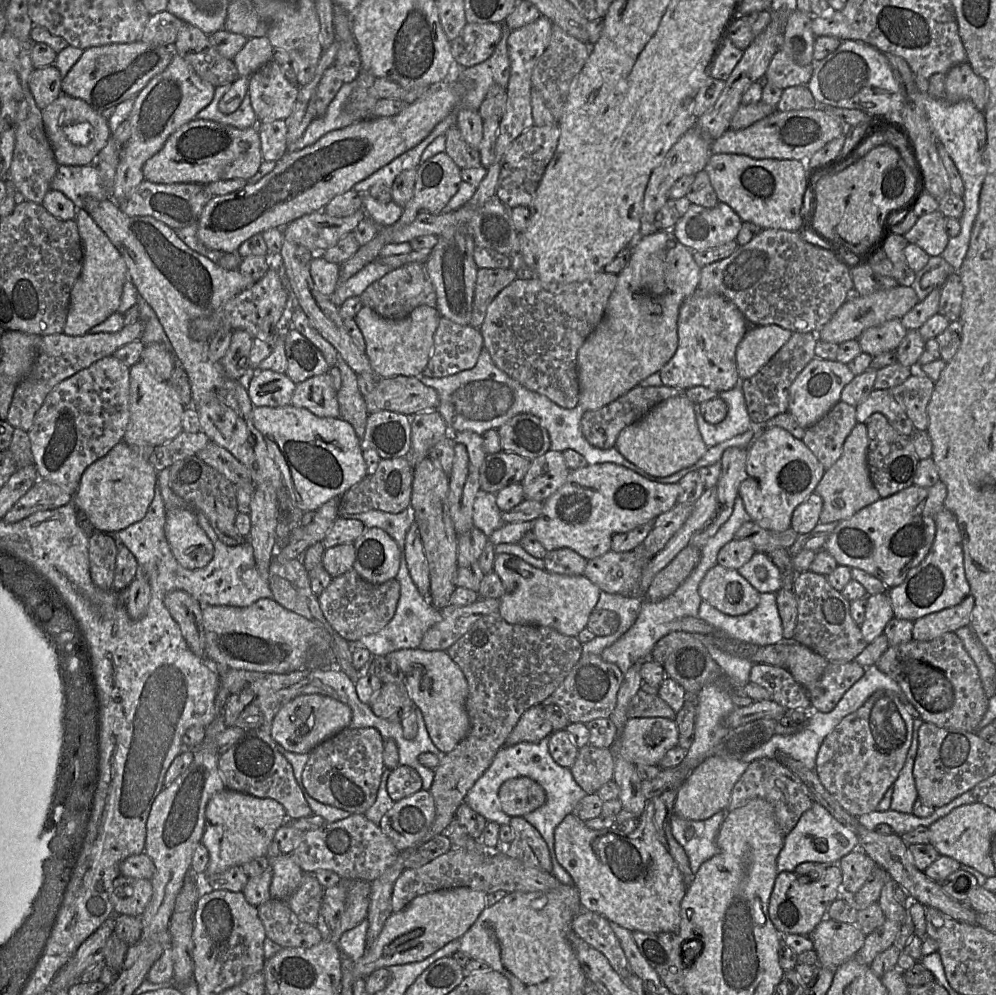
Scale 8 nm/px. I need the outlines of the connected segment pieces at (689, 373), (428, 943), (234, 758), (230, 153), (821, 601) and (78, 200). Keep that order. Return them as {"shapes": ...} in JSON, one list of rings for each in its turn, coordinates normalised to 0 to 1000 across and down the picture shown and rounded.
{"shapes":[[[[701,290],[684,307],[680,324],[681,348],[676,359],[661,374],[665,387],[692,391],[709,389],[721,395],[744,386],[740,374],[739,350],[753,326],[729,299]]],[[[470,891],[444,893],[419,901],[406,914],[393,918],[378,947],[353,970],[354,980],[366,984],[384,972],[421,967],[449,948],[461,945],[489,912],[488,901],[489,897]]],[[[270,732],[247,734],[237,747],[220,758],[219,774],[226,792],[279,805],[286,812],[289,824],[315,818],[296,783],[293,769],[278,753]]],[[[196,120],[173,134],[160,153],[144,167],[146,181],[159,185],[213,183],[253,179],[264,162],[258,127],[239,130],[212,121]]],[[[808,574],[800,577],[795,593],[800,606],[800,624],[796,634],[797,645],[806,648],[832,665],[856,664],[869,650],[870,646],[863,629],[853,616],[853,604],[838,593],[829,579]]],[[[59,166],[51,189],[63,193],[78,210],[84,209],[86,201],[101,202],[110,199],[95,166]]]]}

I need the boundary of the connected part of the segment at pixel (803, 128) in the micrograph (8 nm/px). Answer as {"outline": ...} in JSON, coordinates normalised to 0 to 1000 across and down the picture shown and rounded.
{"outline":[[[824,110],[794,111],[776,115],[744,131],[730,131],[714,145],[715,155],[740,155],[757,160],[805,161],[813,159],[845,135],[845,124]]]}

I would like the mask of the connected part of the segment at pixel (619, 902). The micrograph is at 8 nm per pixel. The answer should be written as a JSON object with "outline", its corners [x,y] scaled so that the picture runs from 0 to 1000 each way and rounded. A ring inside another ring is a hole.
{"outline":[[[650,805],[648,814],[641,823],[643,827],[635,837],[623,839],[617,832],[592,833],[575,818],[570,818],[557,833],[558,864],[574,881],[585,915],[599,918],[612,928],[617,928],[634,937],[681,938],[684,927],[684,906],[689,896],[686,879],[661,842],[655,805]]]}

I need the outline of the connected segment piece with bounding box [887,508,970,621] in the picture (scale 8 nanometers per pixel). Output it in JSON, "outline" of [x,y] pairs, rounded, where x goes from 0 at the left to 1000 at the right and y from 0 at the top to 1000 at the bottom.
{"outline":[[[950,511],[939,519],[938,545],[927,564],[915,571],[908,584],[891,594],[898,620],[919,624],[931,617],[942,615],[964,606],[974,598],[974,589],[969,579],[966,536],[961,521]]]}

